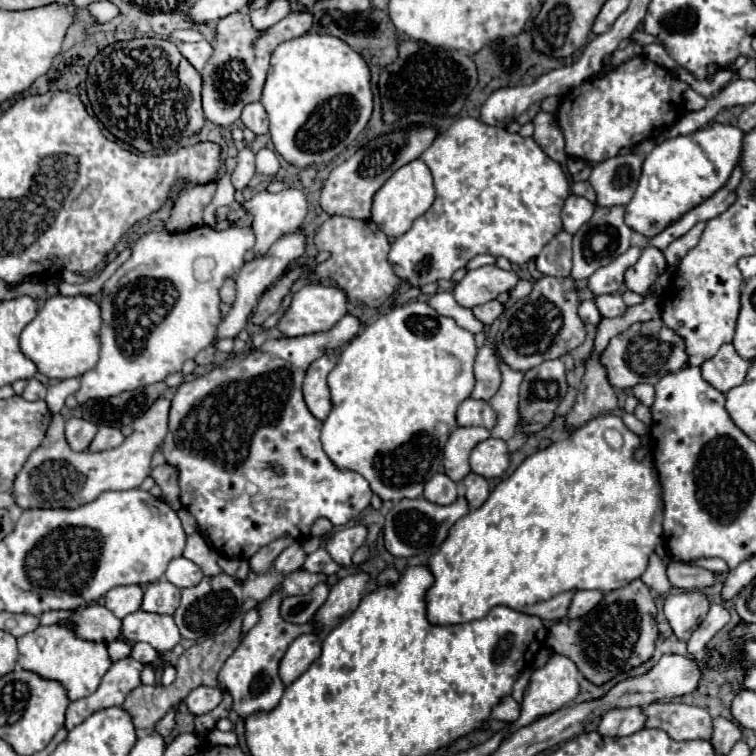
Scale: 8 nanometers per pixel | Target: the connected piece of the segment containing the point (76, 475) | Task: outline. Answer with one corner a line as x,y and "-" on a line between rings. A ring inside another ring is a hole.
160,397
140,419
134,421
134,433
126,437
120,447
100,453
72,451
64,437
64,419
60,413
54,413
44,441
32,451
26,465
16,475
12,487
16,505
20,509
76,509
88,501
94,501
104,491
136,489
150,475
152,453
158,451
158,445
166,437
168,411
170,401

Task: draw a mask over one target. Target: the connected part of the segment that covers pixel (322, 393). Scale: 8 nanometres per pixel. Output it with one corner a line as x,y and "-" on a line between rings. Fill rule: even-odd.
332,353
322,355
320,359
316,359
310,365
310,369
306,373
306,379
304,379
304,401
310,409
310,413
316,419
322,419
322,421
328,417
330,407
332,407
326,377
334,369
334,365
336,365
336,357

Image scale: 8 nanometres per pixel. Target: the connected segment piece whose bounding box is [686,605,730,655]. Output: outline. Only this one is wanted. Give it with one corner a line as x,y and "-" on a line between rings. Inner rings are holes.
710,605
710,611
708,615
704,617
704,621
694,629
692,637
688,639
688,647
686,647
686,653
688,655
696,655
702,651
702,647
730,621
730,615
728,611
722,607
722,605

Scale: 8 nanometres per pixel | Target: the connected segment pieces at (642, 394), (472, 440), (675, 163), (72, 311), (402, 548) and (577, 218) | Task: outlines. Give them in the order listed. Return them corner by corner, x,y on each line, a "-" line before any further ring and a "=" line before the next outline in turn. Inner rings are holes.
640,383
640,385
634,385
632,387
632,395
640,401
640,403
644,403
644,405
652,405
652,401
654,401
654,387
652,385
646,385
646,383
=
458,427
452,431
444,447
444,469
452,481
462,481
470,473
468,457
472,449
490,437
490,431
484,427
=
712,123
696,133
658,143
644,159
638,189
626,205
626,223
638,233
654,237
700,201
712,197
738,165
742,135
744,133
734,125
=
86,295
48,297
38,315
24,327
20,335
22,353
32,359
38,371
50,379
80,377
98,363
100,351
100,307
=
424,497
416,499
404,499
394,505
394,509
386,515
386,525
384,525
384,545
394,557
412,557
412,555
432,555
434,553
434,541
436,549
446,541
450,529
454,523
464,517
470,511
466,497
458,497
450,505
434,505
426,501
=
570,195
564,203
564,209
562,209
562,225
564,225
564,231
574,235
594,213
594,205
584,199
584,197
578,197
578,195

